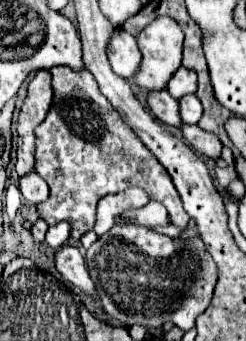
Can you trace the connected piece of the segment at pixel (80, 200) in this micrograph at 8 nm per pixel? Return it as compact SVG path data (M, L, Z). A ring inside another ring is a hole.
M56 66L50 72L54 100L46 120L36 128L34 154L34 172L46 180L50 198L36 206L38 216L46 220L48 226L62 220L68 222L70 238L80 240L82 234L92 230L96 204L102 196L122 192L126 186L140 186L152 200L158 200L168 208L172 224L184 228L190 218L182 208L176 188L172 186L172 178L168 178L164 166L160 166L160 162L156 162L156 158L140 146L140 138L124 126L120 114L116 114L108 98L100 94L92 74L76 74L68 66Z

